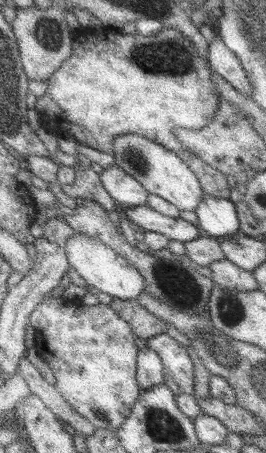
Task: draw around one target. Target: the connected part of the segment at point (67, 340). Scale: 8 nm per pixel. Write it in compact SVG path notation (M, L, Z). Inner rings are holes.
M50 293L31 313L28 325L32 326L36 330L36 342L35 347L37 353L42 360L45 360L55 378L56 383L54 386L60 391L60 394L66 399L66 402L78 413L82 415L88 422L91 422L97 429L108 429L113 432L120 428L120 425L124 422L124 419L130 414L132 405L136 402L136 399L141 393L141 388L137 383L136 378L136 367L137 367L137 354L138 346L134 343L135 334L132 332L131 326L124 321L120 316L117 316L112 310L111 306L105 306L99 304L97 306L86 306L80 299L64 299L63 296L58 296L58 298L52 298Z

